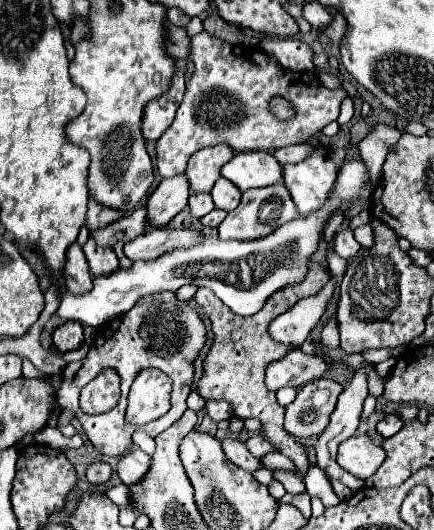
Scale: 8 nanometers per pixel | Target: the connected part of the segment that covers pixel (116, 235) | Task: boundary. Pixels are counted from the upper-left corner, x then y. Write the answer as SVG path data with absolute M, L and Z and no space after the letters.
M136 208L132 214L120 218L118 222L102 228L102 230L94 230L94 240L98 240L98 244L102 244L104 248L114 248L114 244L118 242L130 242L136 236L144 236L148 232L148 220L146 220L146 208Z

